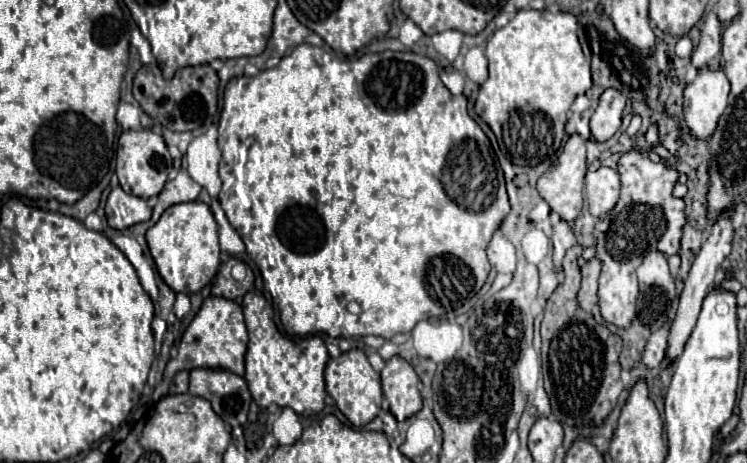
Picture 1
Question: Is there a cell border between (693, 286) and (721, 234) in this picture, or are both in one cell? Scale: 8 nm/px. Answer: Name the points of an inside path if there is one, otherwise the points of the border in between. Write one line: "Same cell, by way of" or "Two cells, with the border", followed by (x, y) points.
Same cell, by way of (707, 257)

